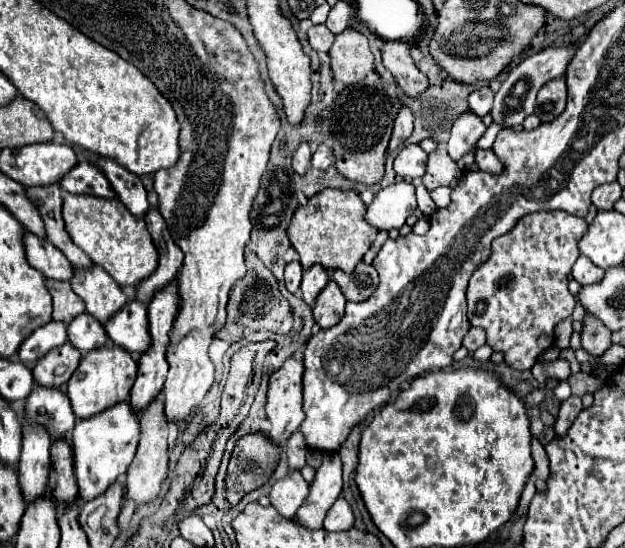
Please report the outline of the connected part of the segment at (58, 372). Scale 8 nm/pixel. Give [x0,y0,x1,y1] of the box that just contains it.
[33,344,81,388]

